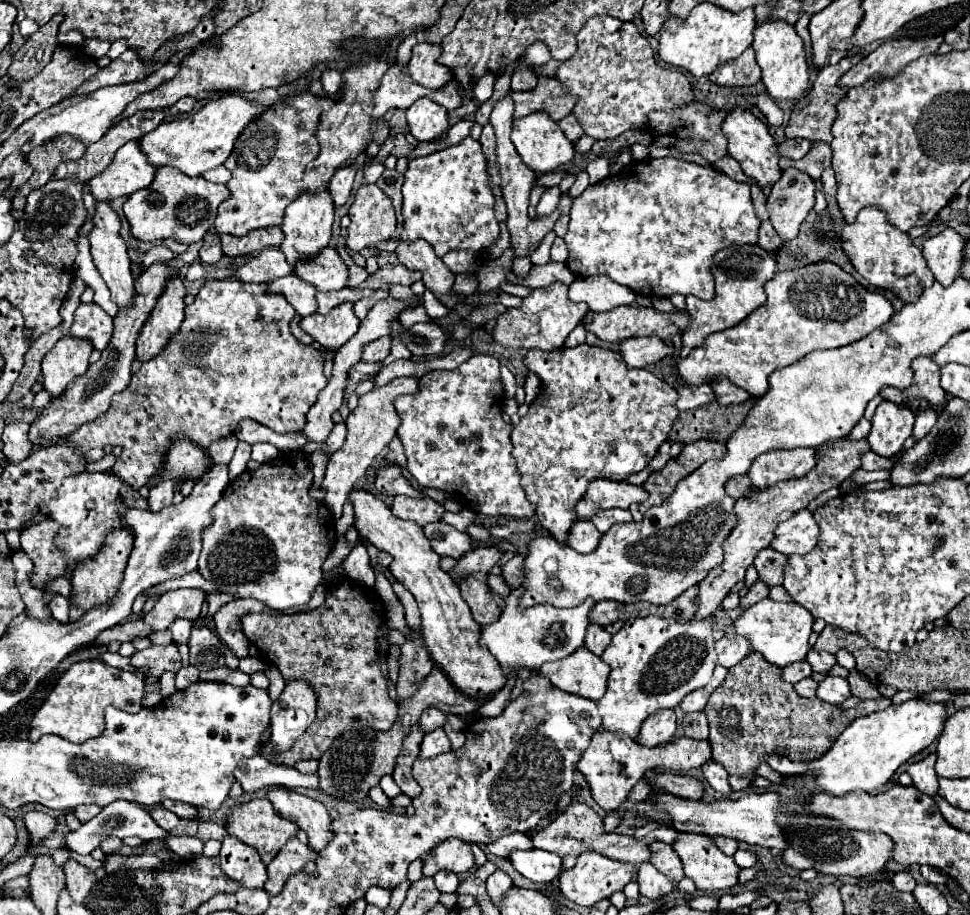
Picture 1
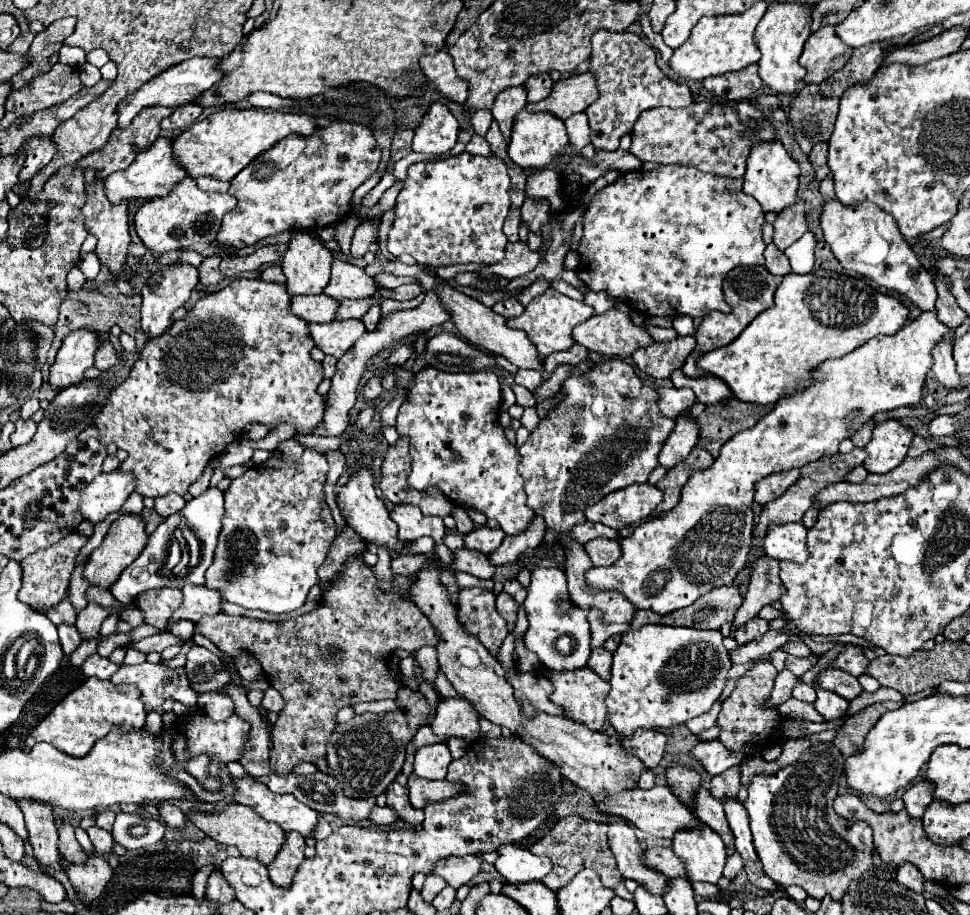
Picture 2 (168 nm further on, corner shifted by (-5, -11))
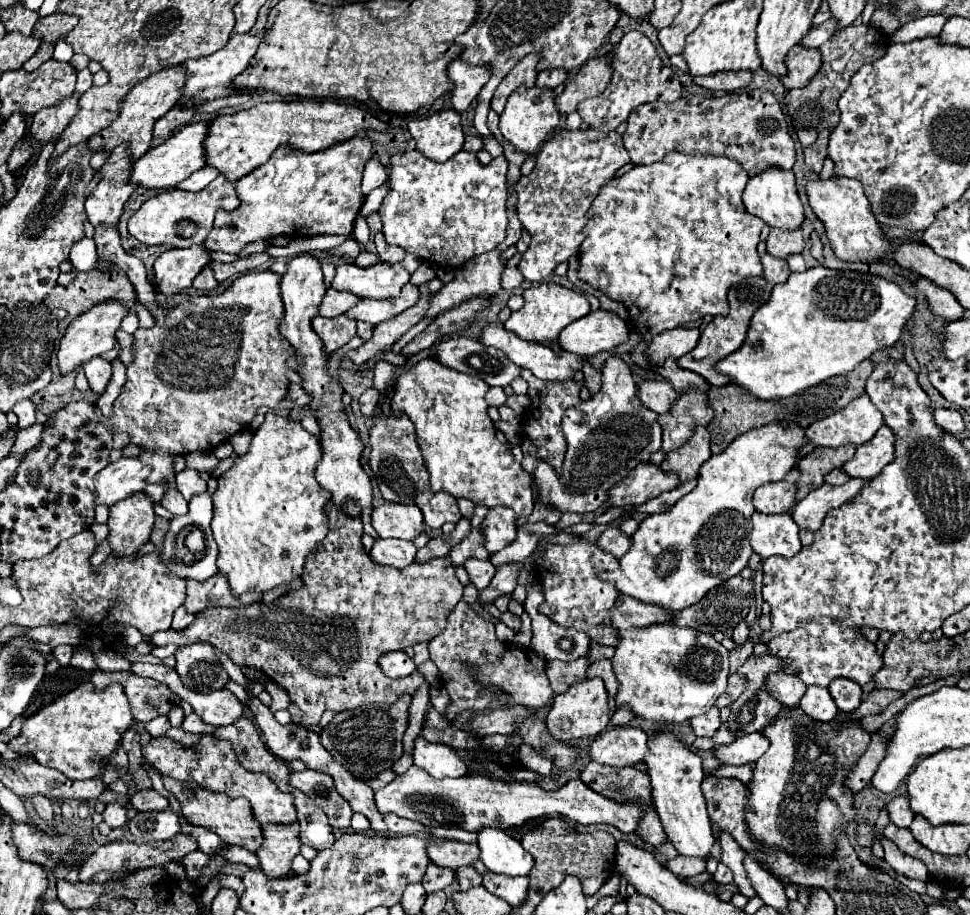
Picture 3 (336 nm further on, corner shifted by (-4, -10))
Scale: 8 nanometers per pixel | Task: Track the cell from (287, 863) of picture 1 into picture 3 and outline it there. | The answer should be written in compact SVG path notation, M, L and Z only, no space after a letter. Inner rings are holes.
M299 821L291 825L263 825L263 845L257 851L261 869L267 877L279 879L289 875L293 857L299 853Z

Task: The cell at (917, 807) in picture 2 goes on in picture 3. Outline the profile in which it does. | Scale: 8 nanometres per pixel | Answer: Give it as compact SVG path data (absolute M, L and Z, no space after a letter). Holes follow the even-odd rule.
M893 797L887 805L885 805L891 823L895 823L897 827L909 827L909 823L913 821L913 811L909 809L909 799L907 797Z

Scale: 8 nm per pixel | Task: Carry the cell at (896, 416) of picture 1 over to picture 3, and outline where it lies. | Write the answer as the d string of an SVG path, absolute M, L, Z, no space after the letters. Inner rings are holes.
M881 427L875 437L855 449L853 459L845 461L841 465L841 471L845 471L849 477L861 477L861 479L873 479L881 473L881 469L893 461L893 431L889 427Z

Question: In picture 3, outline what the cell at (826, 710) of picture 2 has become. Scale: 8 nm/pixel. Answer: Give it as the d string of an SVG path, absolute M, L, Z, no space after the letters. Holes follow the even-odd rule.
M807 687L805 695L799 701L799 707L805 715L809 715L815 721L833 721L833 717L839 713L835 707L835 701L831 699L831 693L825 687Z

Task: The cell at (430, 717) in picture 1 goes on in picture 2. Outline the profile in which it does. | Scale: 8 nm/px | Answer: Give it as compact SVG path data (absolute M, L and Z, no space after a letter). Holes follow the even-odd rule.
M440 698L432 732L444 738L476 738L480 734L478 714L474 706L464 698Z

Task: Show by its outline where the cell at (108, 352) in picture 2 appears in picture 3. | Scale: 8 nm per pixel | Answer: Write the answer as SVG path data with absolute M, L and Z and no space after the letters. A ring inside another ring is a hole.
M93 357L93 359L89 359L89 363L83 365L83 371L85 371L85 377L89 381L91 391L103 393L109 379L111 379L111 363L101 359L101 357Z

